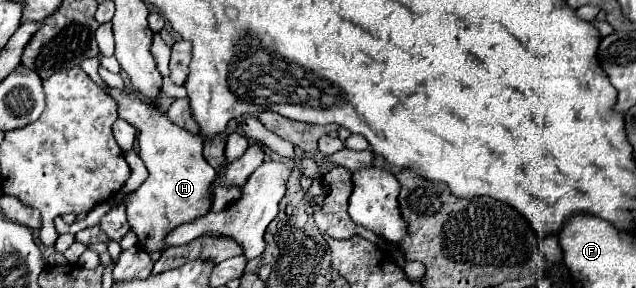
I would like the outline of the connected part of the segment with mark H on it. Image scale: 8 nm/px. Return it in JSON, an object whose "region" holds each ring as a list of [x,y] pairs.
{"region":[[[112,89],[110,95],[118,101],[120,119],[138,129],[140,157],[150,171],[150,177],[126,201],[126,217],[130,229],[138,235],[144,251],[164,249],[164,235],[176,225],[190,223],[210,211],[210,183],[216,171],[202,157],[204,139],[174,125],[162,109],[146,101],[130,101],[122,91]]]}

